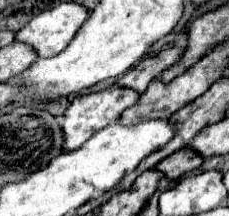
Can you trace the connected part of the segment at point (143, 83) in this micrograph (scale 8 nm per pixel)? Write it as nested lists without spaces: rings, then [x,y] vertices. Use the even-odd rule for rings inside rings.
[[[167,48],[167,50],[161,50],[157,56],[151,56],[151,58],[143,58],[139,60],[127,74],[123,74],[117,84],[119,86],[127,86],[127,88],[133,88],[137,92],[145,92],[145,88],[149,86],[149,82],[159,76],[163,70],[171,68],[175,62],[179,62],[179,58],[183,56],[185,48]]]

